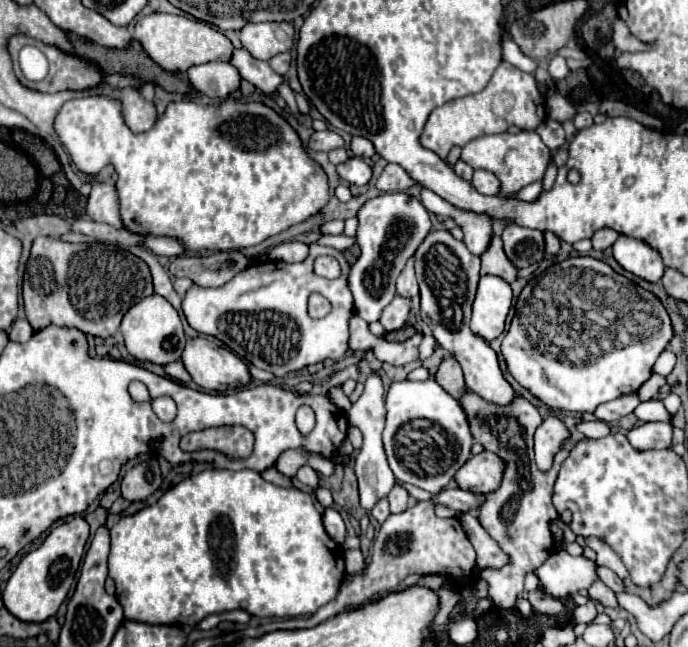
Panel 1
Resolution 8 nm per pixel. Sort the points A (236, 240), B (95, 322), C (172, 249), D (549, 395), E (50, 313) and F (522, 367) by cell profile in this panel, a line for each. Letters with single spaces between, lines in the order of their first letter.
A
B E
C
D F

